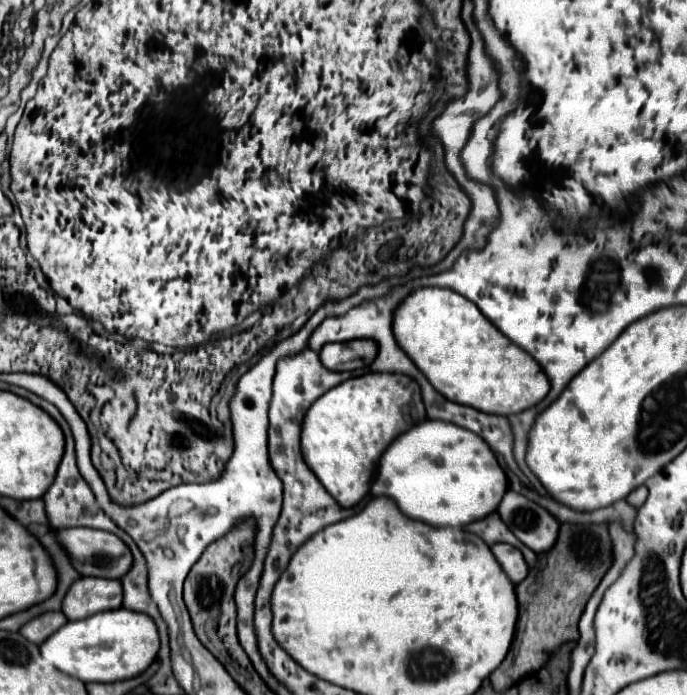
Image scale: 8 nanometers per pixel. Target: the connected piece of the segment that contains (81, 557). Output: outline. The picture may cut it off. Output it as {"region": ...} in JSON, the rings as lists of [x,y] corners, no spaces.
{"region":[[[61,529],[59,531],[59,541],[63,541],[63,547],[71,555],[73,567],[83,575],[83,577],[105,577],[105,579],[121,579],[133,563],[133,555],[129,547],[113,533],[109,531],[99,531],[99,529]]]}

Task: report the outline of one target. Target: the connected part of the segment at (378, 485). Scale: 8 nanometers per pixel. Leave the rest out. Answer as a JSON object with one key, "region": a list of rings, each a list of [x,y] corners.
{"region":[[[423,421],[391,443],[379,463],[373,495],[395,499],[399,509],[435,527],[463,527],[493,513],[507,491],[507,475],[491,447],[473,431],[447,421]]]}

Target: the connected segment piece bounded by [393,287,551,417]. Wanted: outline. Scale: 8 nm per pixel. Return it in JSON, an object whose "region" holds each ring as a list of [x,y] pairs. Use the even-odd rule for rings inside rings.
{"region":[[[425,287],[411,293],[393,315],[393,335],[411,361],[425,373],[431,385],[453,403],[471,405],[483,413],[509,417],[537,405],[551,389],[543,367],[535,363],[525,349],[515,345],[495,325],[491,325],[489,319],[475,307],[475,303],[451,289]]]}

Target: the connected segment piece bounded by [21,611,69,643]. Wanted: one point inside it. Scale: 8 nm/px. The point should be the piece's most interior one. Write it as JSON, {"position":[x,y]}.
{"position":[38,630]}

